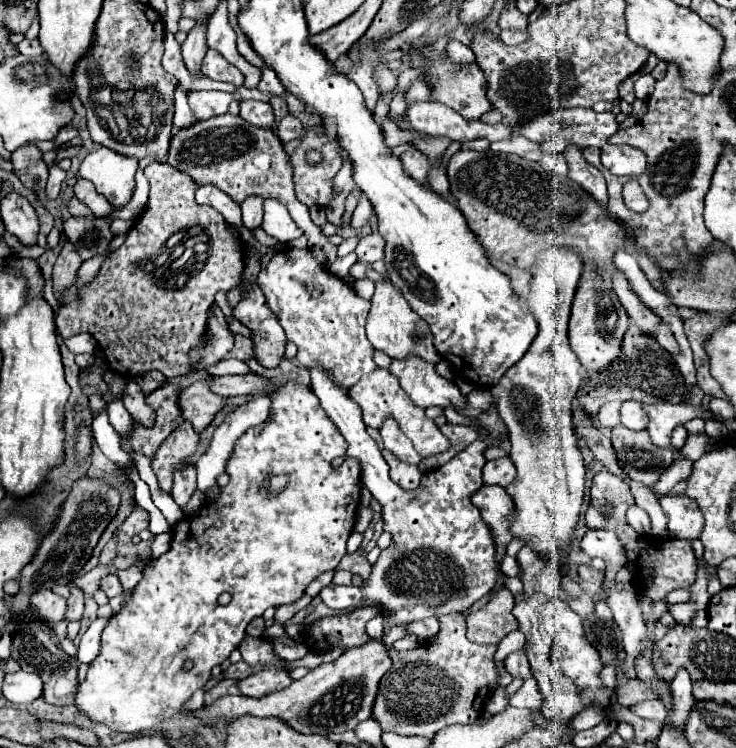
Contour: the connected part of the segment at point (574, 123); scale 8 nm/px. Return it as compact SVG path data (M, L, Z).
M569 108L569 110L553 110L549 114L541 114L537 118L531 118L529 122L523 122L521 126L517 126L517 134L525 136L531 142L547 142L553 138L563 138L569 144L575 146L595 146L595 148L603 148L609 140L611 134L615 134L619 130L619 124L615 120L615 116L611 112L603 112L597 114L591 108Z

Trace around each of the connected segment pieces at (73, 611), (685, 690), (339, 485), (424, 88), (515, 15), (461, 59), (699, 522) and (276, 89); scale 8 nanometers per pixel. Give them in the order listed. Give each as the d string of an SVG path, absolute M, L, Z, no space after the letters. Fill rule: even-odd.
M71 588L71 598L67 600L67 612L65 612L65 620L81 620L83 616L83 592L79 588Z
M687 670L677 672L677 678L671 682L671 708L673 714L667 716L667 722L671 722L671 726L675 726L677 730L685 728L687 718L691 708L695 706L695 698L691 694L691 678L687 674Z
M285 382L281 386L277 386L271 394L271 414L267 418L267 422L263 422L261 426L253 426L249 430L245 430L245 434L241 434L241 438L237 438L237 446L233 448L233 454L225 466L225 472L229 474L229 484L225 488L221 488L219 500L211 502L205 500L201 510L183 516L175 526L173 526L173 538L171 538L171 548L169 552L165 552L163 556L151 560L145 570L143 570L143 578L139 580L139 584L133 588L129 602L107 622L107 626L103 628L101 634L101 654L89 664L89 672L85 682L79 686L77 692L77 700L75 706L87 714L93 722L101 722L113 730L119 732L141 732L141 730L149 730L165 720L171 720L175 714L181 712L181 706L185 700L189 700L193 696L195 690L203 688L205 682L211 678L211 668L217 664L223 664L229 654L239 648L239 644L245 638L245 628L247 624L261 616L267 608L277 608L283 604L293 604L295 600L299 600L305 594L305 588L309 586L309 582L313 582L319 574L327 572L327 570L335 570L337 564L341 562L341 558L347 554L345 544L349 534L353 532L355 526L355 514L361 502L361 486L359 486L359 478L361 478L361 464L355 462L355 458L345 458L345 462L339 468L333 468L333 458L337 456L345 456L347 454L347 446L345 440L341 438L341 432L333 426L333 422L329 422L329 416L325 414L325 410L321 410L321 404L317 402L317 396L311 392L309 386L305 384L297 384L297 382ZM229 592L233 598L229 604L221 606L217 602L217 598ZM185 660L193 660L195 666L191 670L183 670L183 662Z
M417 78L417 80L409 86L409 90L407 90L407 94L405 94L405 100L407 100L407 102L431 100L431 86L429 86L423 78Z
M505 4L505 6L503 6L497 22L505 22L505 28L517 28L517 30L525 30L525 28L527 28L527 16L521 14L521 12L519 12L515 6L511 6L511 4Z
M453 40L447 44L447 58L453 62L453 64L469 64L475 60L475 54L471 52L471 48L467 48L465 44Z
M661 496L661 508L669 518L671 538L683 540L699 538L705 520L697 502L693 502L687 496Z
M263 66L261 72L263 72L263 78L261 78L261 82L259 82L259 90L261 90L261 92L269 92L269 94L273 94L273 96L283 96L283 94L287 92L285 86L279 82L277 74L275 74L271 68Z

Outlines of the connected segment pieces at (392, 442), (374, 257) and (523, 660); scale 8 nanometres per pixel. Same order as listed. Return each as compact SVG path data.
M387 418L379 432L381 432L381 438L383 438L383 446L387 450L391 450L397 458L401 458L403 462L409 462L409 464L421 462L421 454L415 452L413 444L409 442L409 438L405 438L405 434L399 430L399 426L393 418Z
M373 231L359 240L355 254L359 262L377 262L384 258L384 248L384 239L377 231Z
M517 650L517 652L509 654L509 656L505 658L505 668L507 668L507 672L509 672L513 678L523 678L523 680L525 680L525 678L531 676L525 650Z

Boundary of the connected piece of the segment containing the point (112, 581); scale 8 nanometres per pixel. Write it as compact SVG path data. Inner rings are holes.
M105 576L99 582L99 590L103 590L109 598L115 598L121 594L121 582L117 576Z

